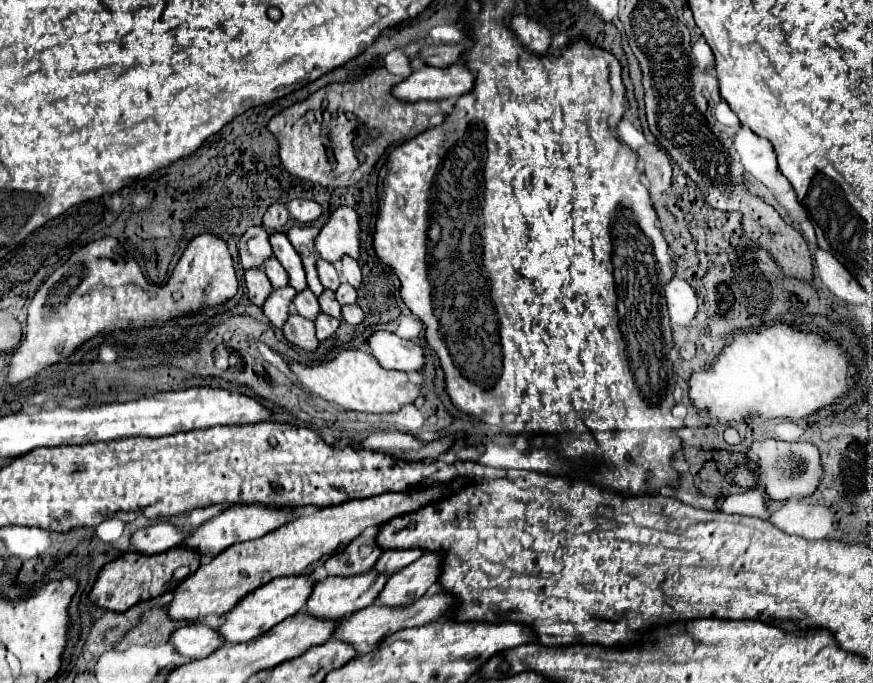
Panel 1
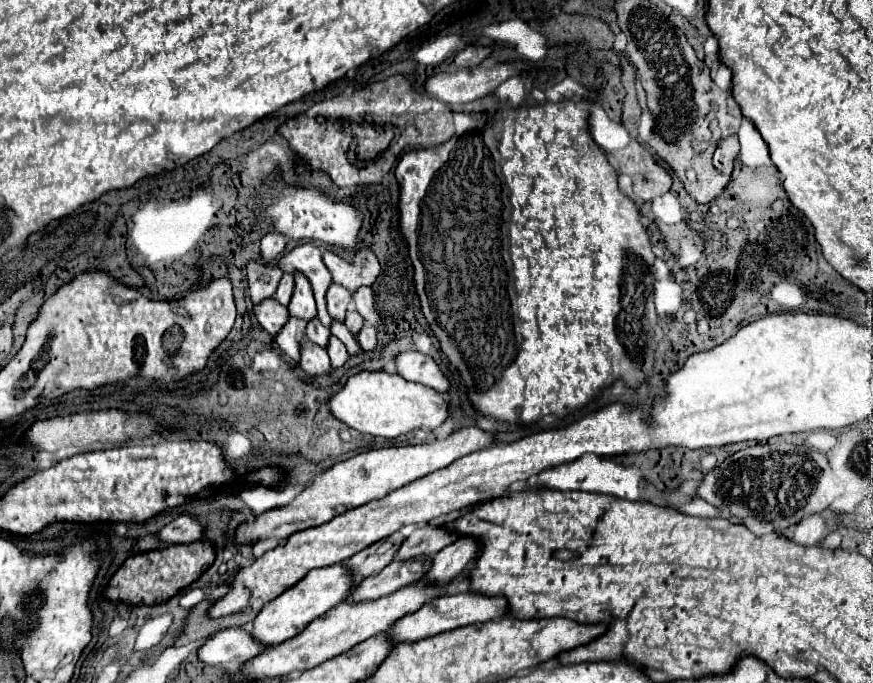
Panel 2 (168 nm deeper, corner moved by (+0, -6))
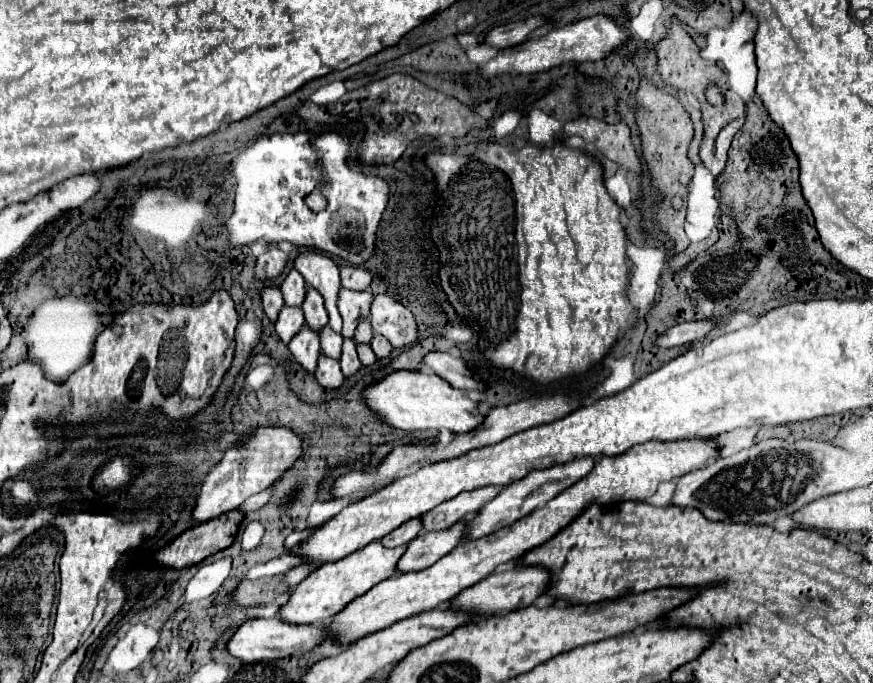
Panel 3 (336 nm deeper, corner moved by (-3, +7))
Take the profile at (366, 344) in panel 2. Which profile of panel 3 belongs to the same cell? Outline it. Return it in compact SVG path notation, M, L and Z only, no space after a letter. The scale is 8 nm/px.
M374 334L370 346L372 346L372 350L374 350L374 354L376 354L378 358L386 358L386 356L390 354L390 350L392 350L390 342L388 342L382 334Z

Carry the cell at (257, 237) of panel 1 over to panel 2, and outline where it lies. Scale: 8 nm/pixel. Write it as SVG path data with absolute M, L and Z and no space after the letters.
M249 263L247 279L249 279L249 295L253 305L259 305L261 301L273 297L281 277L283 277L283 271L275 265L265 267L265 263Z

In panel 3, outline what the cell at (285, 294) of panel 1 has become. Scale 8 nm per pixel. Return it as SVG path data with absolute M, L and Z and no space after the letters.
M304 324L298 334L292 336L292 342L288 344L292 356L296 358L298 364L302 364L308 372L316 370L316 360L320 354L320 338L318 334L312 334L312 330L308 330L308 324Z

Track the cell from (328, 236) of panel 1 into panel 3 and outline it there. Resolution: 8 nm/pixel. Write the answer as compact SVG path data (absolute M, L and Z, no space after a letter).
M340 266L342 286L350 290L366 290L372 282L372 272L364 266Z

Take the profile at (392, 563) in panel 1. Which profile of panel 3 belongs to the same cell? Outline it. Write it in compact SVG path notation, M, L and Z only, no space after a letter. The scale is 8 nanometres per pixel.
M484 486L480 490L462 492L456 498L450 498L448 502L442 502L428 514L420 516L424 522L424 530L448 530L456 522L464 520L468 514L478 512L486 502L490 502L500 492L500 486Z

